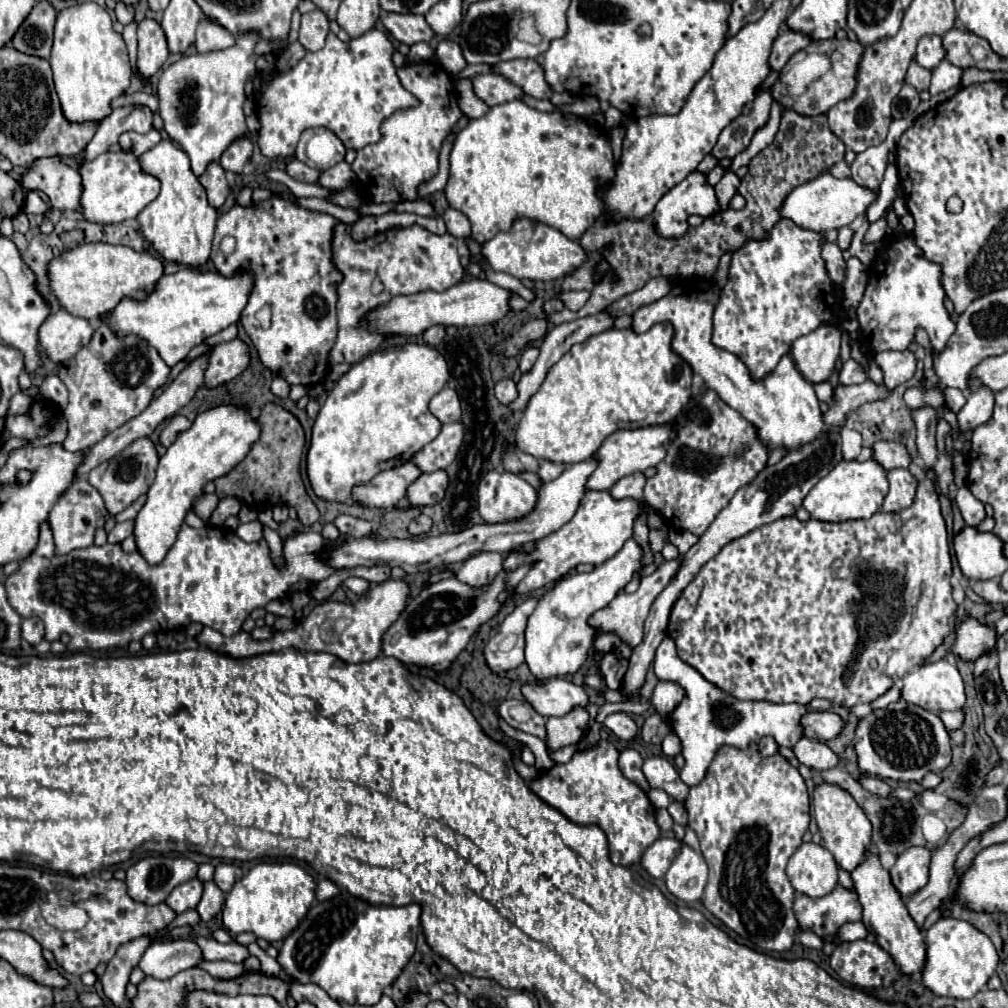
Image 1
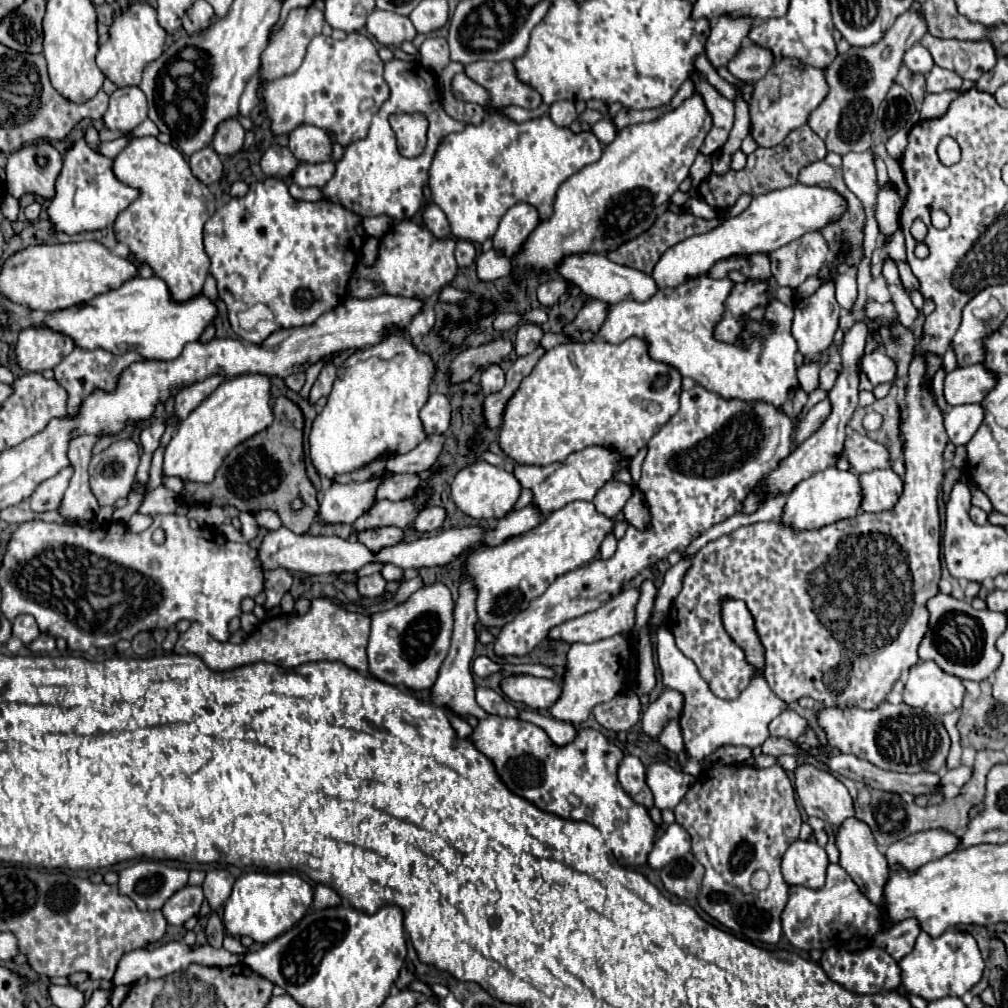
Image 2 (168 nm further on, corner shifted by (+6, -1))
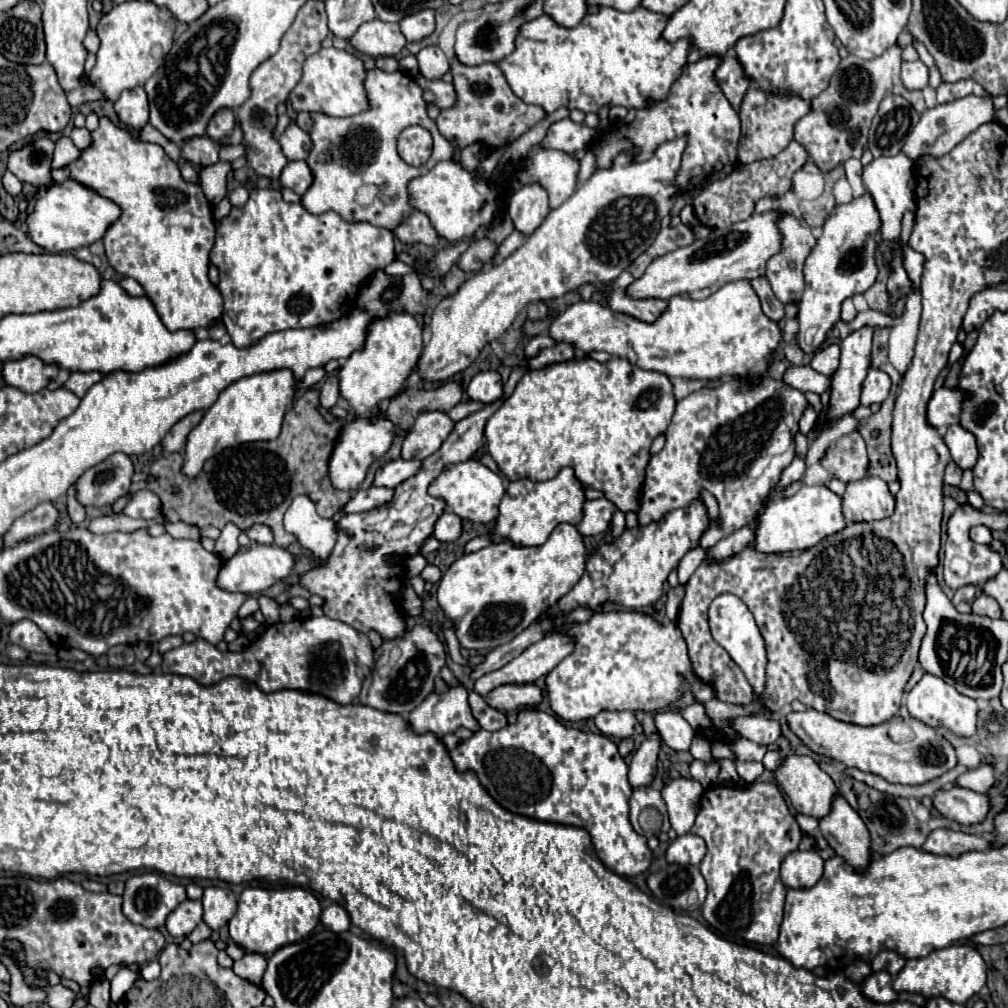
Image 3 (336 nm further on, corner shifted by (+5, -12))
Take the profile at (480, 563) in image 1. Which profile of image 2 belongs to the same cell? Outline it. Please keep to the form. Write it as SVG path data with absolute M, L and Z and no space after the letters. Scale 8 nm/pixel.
M463 578L459 582L459 596L457 596L457 606L455 606L455 628L453 628L451 650L449 650L441 670L439 670L439 678L437 678L437 682L431 690L431 698L433 698L435 704L439 704L443 708L449 708L455 714L471 714L471 716L483 720L489 714L475 700L475 684L473 684L473 674L471 674L473 650L475 650L475 642L477 642L475 602L477 602L477 588L473 586L473 578Z

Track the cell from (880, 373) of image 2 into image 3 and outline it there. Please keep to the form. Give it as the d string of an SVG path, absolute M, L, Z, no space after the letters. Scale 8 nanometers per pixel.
M870 369L862 383L860 405L870 407L872 403L882 403L886 401L888 393L890 393L890 377L880 369Z

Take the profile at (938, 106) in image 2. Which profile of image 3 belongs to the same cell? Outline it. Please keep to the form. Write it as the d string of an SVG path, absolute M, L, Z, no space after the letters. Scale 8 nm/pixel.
M968 95L964 99L956 99L952 103L946 105L936 105L934 109L926 109L918 121L918 125L912 129L912 133L908 135L902 153L906 153L906 157L910 157L910 161L914 161L914 165L918 163L918 157L926 157L926 153L930 153L930 157L942 157L946 155L950 149L954 149L966 135L970 135L974 129L978 129L980 125L984 125L986 121L994 119L994 107L990 97L974 97Z

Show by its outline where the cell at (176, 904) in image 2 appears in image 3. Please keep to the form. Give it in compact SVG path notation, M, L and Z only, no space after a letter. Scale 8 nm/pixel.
M186 899L166 921L166 929L172 937L186 937L202 921L202 903Z

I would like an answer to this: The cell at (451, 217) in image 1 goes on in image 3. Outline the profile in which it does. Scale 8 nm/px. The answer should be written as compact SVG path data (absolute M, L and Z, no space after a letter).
M412 211L410 217L406 217L402 225L398 225L398 229L392 229L392 233L402 243L426 243L426 245L438 243L436 231L432 229L428 217L420 211Z

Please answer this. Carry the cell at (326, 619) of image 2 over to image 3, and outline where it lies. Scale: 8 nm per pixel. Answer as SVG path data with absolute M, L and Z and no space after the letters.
M326 615L298 617L290 623L270 625L240 653L222 653L204 639L196 639L194 643L184 643L182 647L162 655L164 673L182 673L186 677L194 677L200 685L214 685L222 681L222 677L236 675L254 681L254 685L264 693L296 689L322 695L338 705L348 705L358 697L362 681L372 667L374 649L370 639L354 627Z

